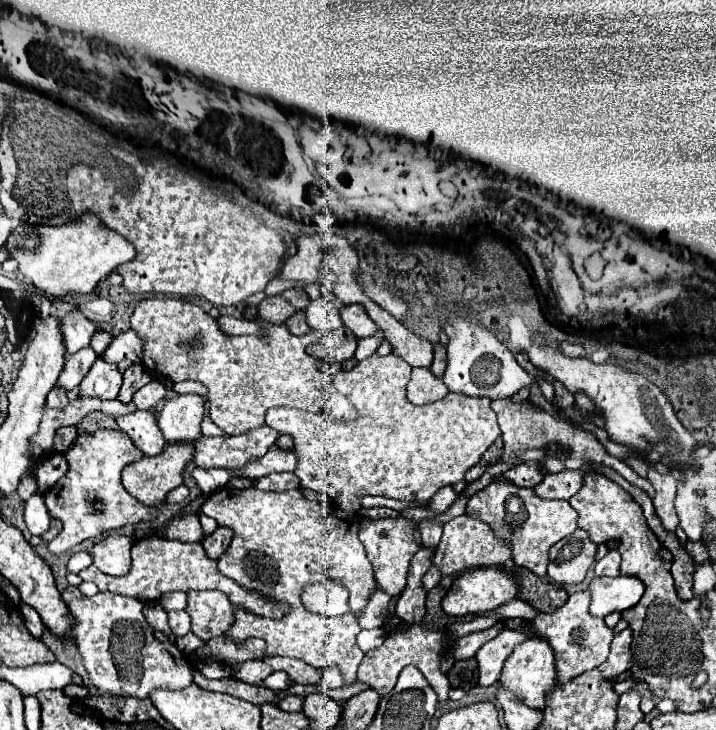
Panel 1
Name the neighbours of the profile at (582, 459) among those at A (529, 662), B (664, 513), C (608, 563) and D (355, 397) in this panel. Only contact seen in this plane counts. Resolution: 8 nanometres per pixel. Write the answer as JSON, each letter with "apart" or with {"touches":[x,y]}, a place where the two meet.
{"A":"apart","B":{"touches":[651,485]},"C":"apart","D":{"touches":[496,418]}}

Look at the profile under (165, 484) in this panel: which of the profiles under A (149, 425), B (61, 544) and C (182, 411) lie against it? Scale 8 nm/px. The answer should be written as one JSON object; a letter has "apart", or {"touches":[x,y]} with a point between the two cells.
{"A":{"touches":[157,454]},"B":{"touches":[128,491]},"C":{"touches":[180,443]}}

